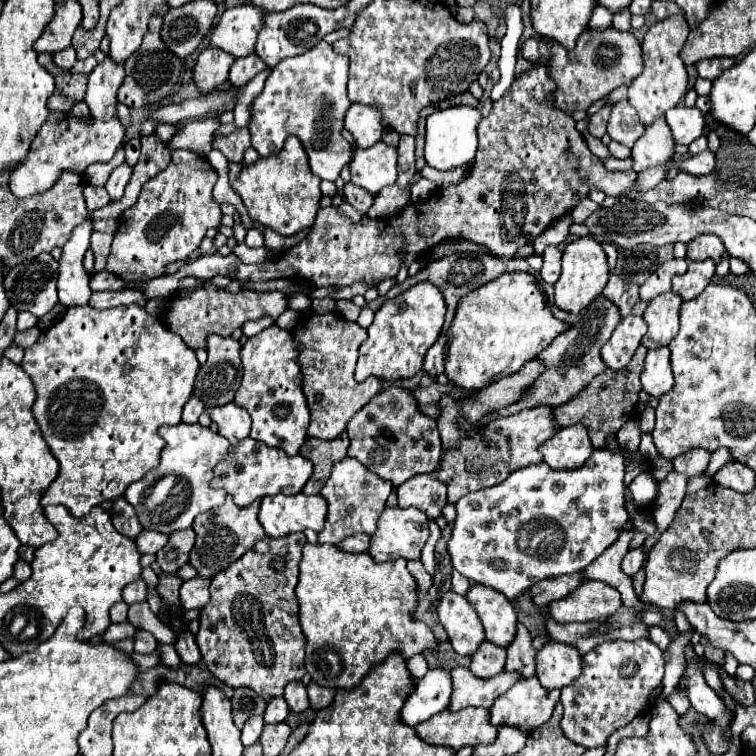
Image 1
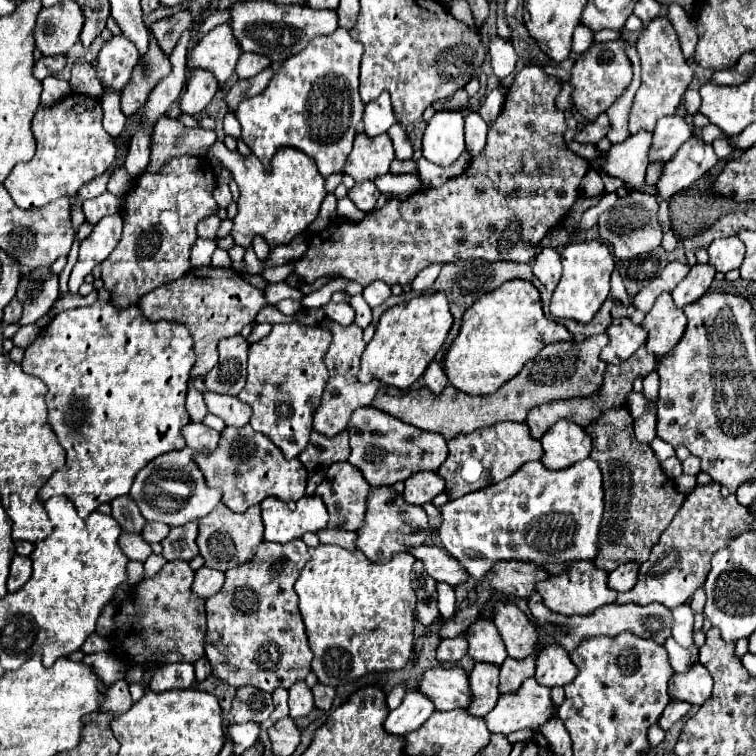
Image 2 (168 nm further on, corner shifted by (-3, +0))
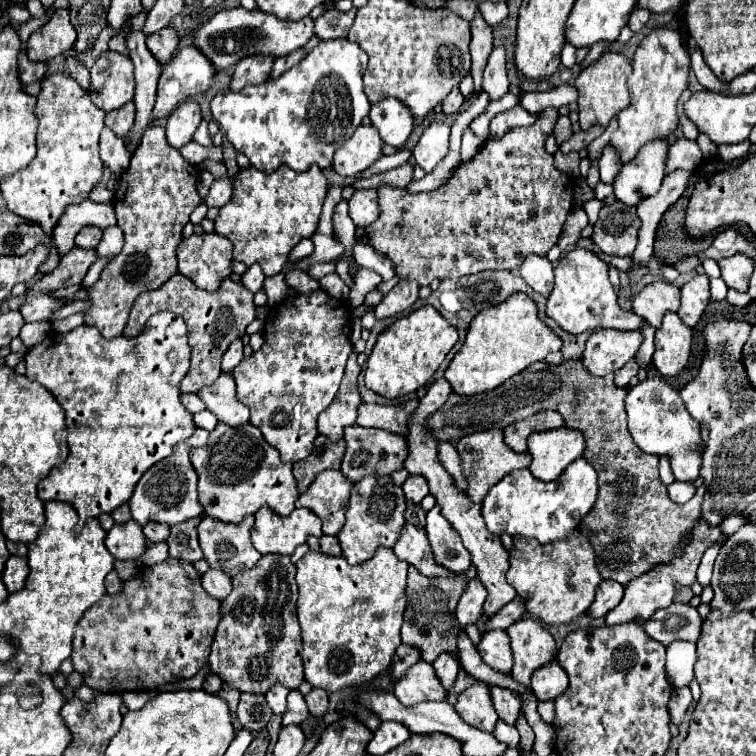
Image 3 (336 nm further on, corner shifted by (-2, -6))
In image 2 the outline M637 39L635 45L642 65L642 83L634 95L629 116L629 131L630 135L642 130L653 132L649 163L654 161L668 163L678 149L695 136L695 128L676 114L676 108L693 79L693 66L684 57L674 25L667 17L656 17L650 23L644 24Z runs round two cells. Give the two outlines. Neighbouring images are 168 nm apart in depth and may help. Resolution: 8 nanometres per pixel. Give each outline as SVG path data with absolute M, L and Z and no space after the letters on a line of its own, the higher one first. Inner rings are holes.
M656 17L644 24L637 38L636 51L642 65L642 80L631 107L629 116L630 135L642 130L653 132L660 118L673 115L693 77L693 66L684 57L678 35L667 17Z
M678 114L666 116L658 120L653 130L652 147L649 153L649 163L668 161L674 157L685 142L693 138L695 128Z

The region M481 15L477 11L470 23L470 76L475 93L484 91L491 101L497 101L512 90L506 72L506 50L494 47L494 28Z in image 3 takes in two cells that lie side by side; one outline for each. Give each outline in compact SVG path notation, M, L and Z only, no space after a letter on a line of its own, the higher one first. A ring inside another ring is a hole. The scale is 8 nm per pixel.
M477 11L475 18L470 23L471 40L469 50L472 62L470 76L473 77L475 93L483 92L483 71L485 71L488 58L492 50L494 50L494 28L487 24L481 15Z
M494 47L482 77L483 91L488 94L491 101L503 98L505 94L512 90L507 78L506 61L506 50L504 47Z

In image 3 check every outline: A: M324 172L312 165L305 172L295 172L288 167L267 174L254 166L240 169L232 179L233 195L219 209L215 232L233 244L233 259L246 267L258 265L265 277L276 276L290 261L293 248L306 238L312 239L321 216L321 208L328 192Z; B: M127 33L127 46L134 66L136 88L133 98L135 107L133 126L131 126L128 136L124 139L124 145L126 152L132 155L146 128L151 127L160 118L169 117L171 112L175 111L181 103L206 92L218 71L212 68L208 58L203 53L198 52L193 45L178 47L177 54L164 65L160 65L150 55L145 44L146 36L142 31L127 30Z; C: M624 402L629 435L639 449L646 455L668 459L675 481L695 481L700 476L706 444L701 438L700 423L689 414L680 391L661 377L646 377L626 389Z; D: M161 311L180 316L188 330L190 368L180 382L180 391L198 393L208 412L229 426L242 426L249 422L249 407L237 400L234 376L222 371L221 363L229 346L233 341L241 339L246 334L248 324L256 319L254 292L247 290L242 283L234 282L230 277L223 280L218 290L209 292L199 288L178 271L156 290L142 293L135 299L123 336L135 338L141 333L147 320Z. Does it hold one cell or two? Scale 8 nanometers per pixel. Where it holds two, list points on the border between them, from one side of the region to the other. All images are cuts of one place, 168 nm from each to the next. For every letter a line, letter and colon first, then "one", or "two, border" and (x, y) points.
A: one
B: two, border (162, 65), (160, 74), (157, 77), (155, 101), (152, 109), (153, 116), (156, 119)
C: one
D: two, border (221, 370), (211, 383), (206, 384), (197, 392)

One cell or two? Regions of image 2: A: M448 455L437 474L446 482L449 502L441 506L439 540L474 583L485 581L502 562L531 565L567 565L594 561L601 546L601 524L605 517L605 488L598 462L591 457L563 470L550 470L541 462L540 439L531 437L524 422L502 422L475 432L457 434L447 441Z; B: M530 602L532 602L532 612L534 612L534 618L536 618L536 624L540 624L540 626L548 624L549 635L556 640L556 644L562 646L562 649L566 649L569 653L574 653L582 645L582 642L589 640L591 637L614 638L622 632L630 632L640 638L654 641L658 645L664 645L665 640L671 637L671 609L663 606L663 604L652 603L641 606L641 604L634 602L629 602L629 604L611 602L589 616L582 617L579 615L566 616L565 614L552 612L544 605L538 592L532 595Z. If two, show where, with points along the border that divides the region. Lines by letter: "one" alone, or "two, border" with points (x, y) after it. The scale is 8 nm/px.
A: two, border (540, 461), (527, 461), (500, 482), (470, 491), (460, 497), (449, 499)
B: one

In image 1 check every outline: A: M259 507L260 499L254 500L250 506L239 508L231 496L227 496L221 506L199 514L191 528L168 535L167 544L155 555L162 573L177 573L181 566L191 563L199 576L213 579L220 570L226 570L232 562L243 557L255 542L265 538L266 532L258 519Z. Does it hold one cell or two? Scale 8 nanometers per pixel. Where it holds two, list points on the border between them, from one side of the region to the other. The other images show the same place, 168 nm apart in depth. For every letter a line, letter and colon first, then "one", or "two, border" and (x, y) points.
A: two, border (192, 527), (195, 539), (189, 551), (189, 562)

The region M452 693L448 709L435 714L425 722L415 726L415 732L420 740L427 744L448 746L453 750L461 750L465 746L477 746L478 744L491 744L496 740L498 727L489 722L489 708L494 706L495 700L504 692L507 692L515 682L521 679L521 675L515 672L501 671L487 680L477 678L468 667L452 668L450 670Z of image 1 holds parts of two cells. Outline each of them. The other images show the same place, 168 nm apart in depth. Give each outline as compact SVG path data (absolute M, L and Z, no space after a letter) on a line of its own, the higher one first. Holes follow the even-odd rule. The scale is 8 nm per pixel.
M468 667L452 668L450 670L452 693L448 709L458 712L467 707L489 709L495 700L507 692L521 675L515 672L501 671L487 680L477 678Z
M467 707L458 712L442 710L414 729L417 737L427 744L448 746L458 751L465 746L493 743L498 727L489 722L488 709Z

